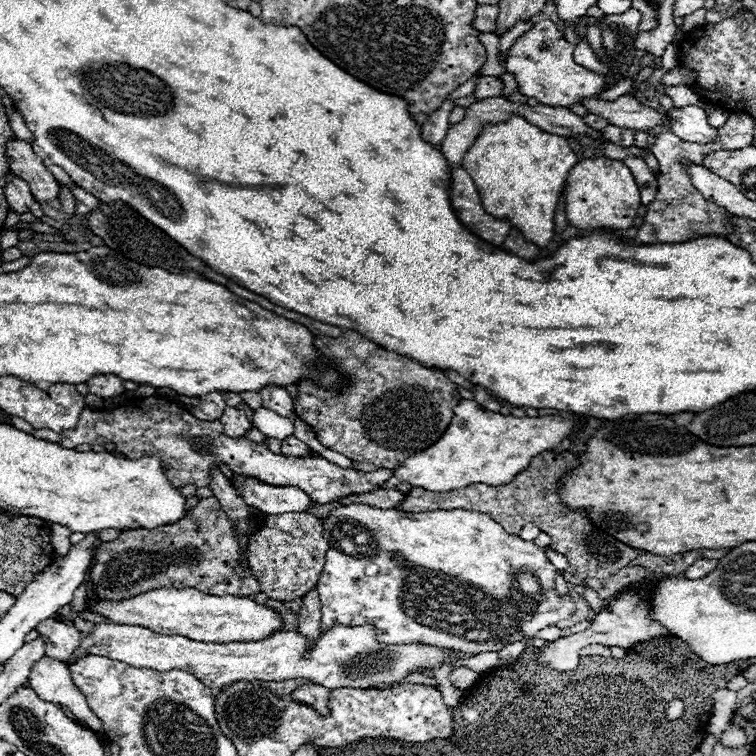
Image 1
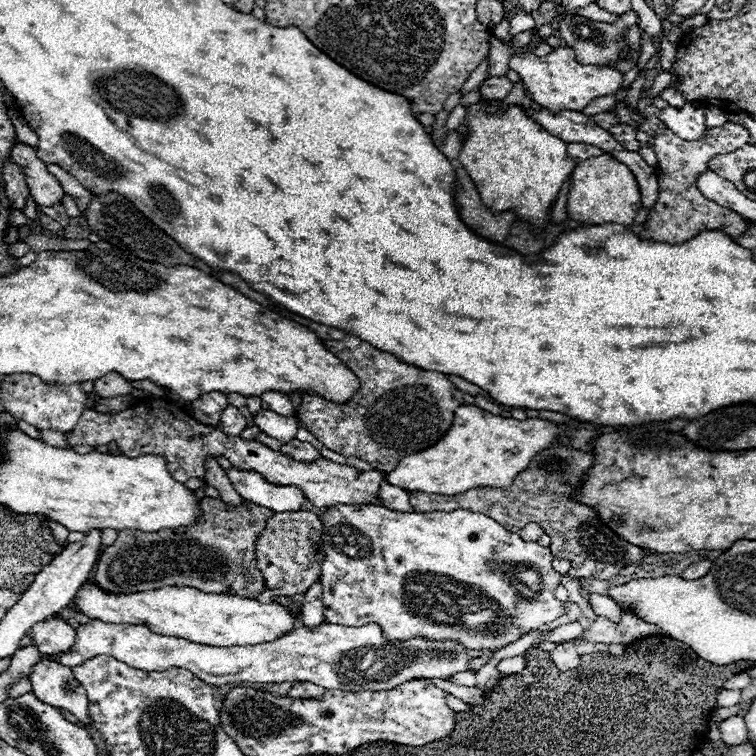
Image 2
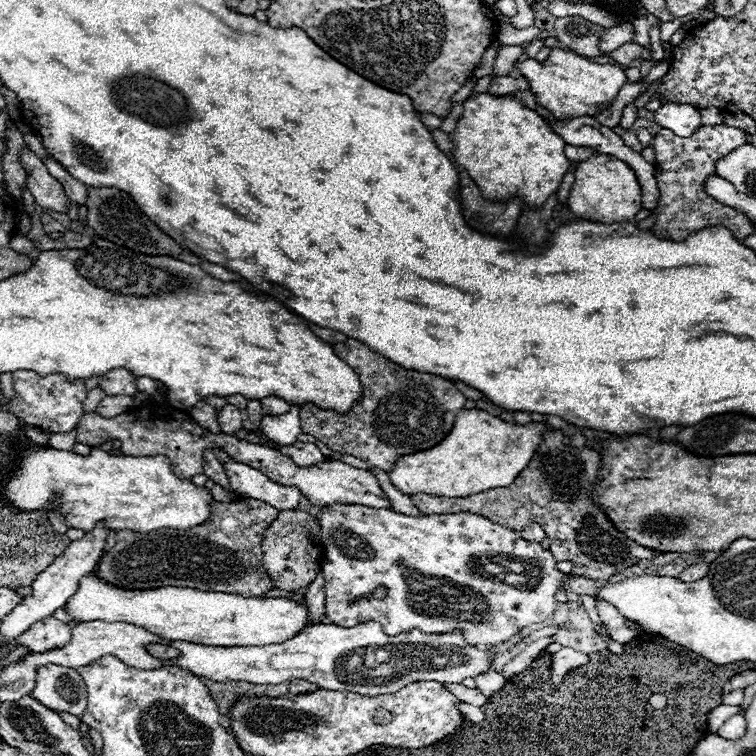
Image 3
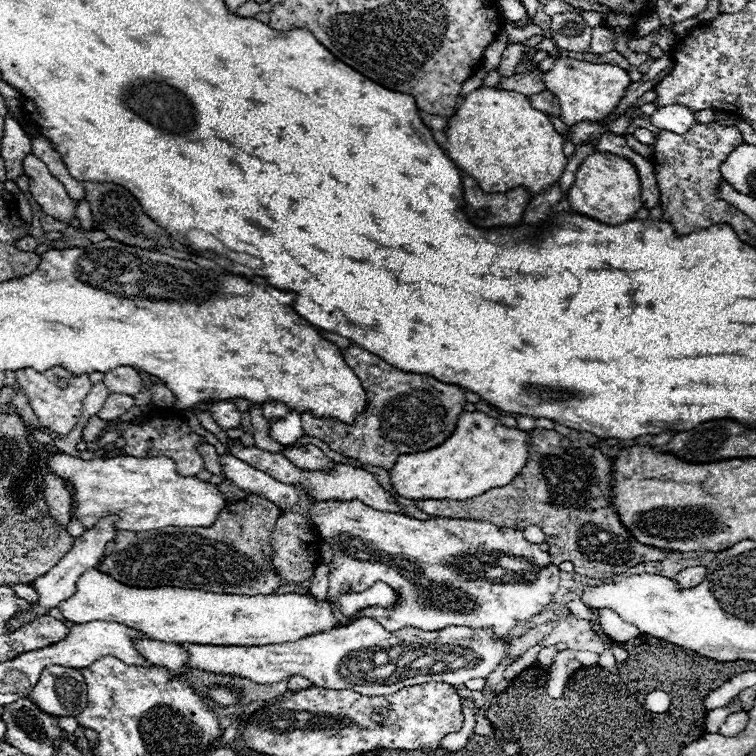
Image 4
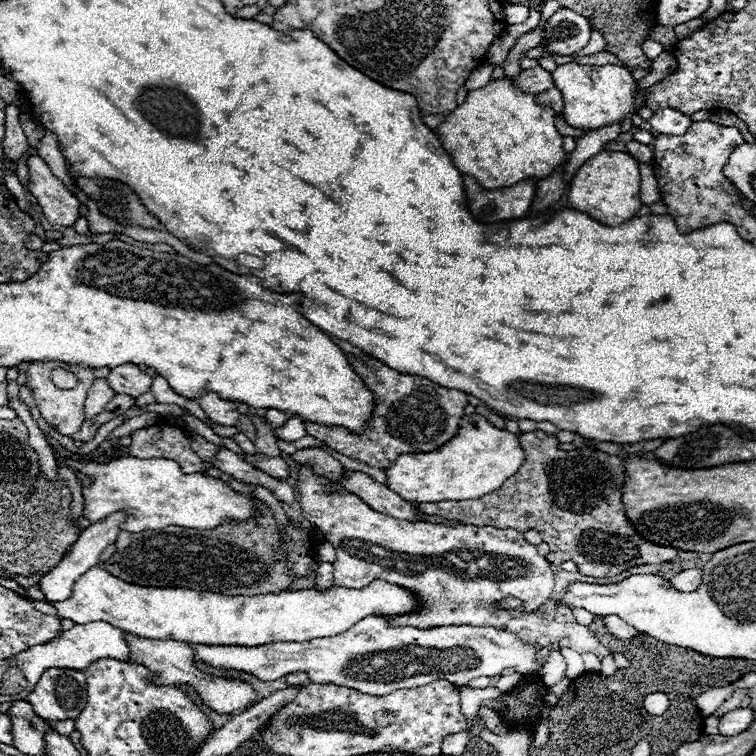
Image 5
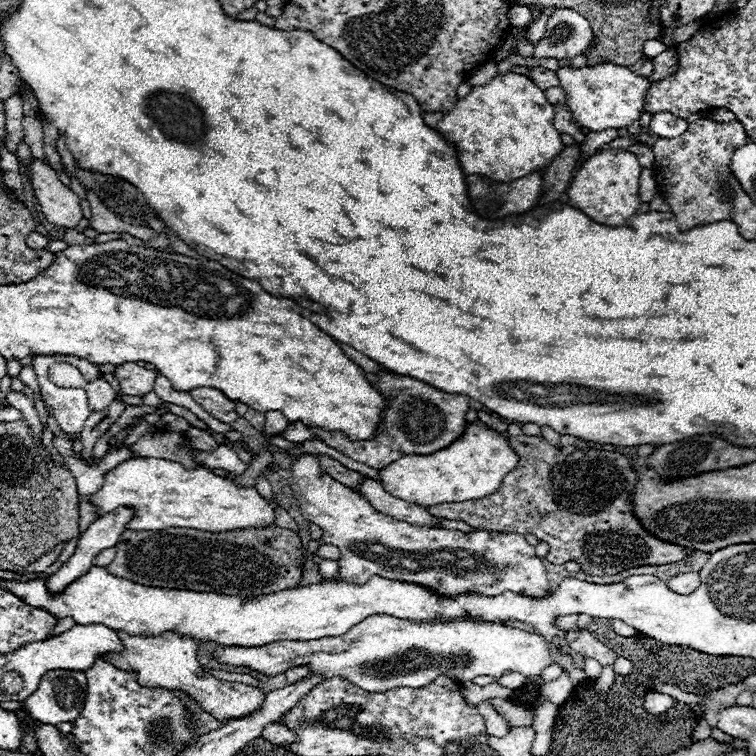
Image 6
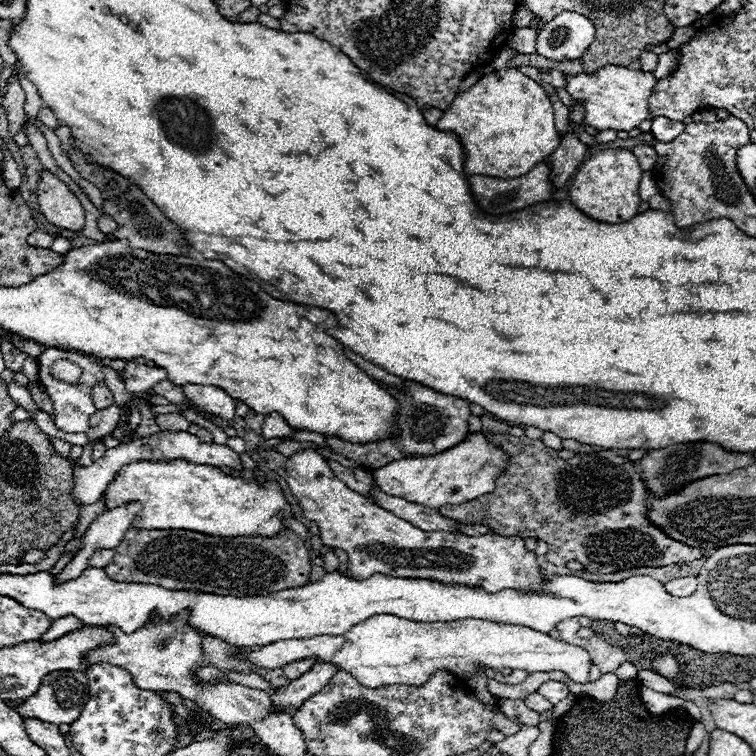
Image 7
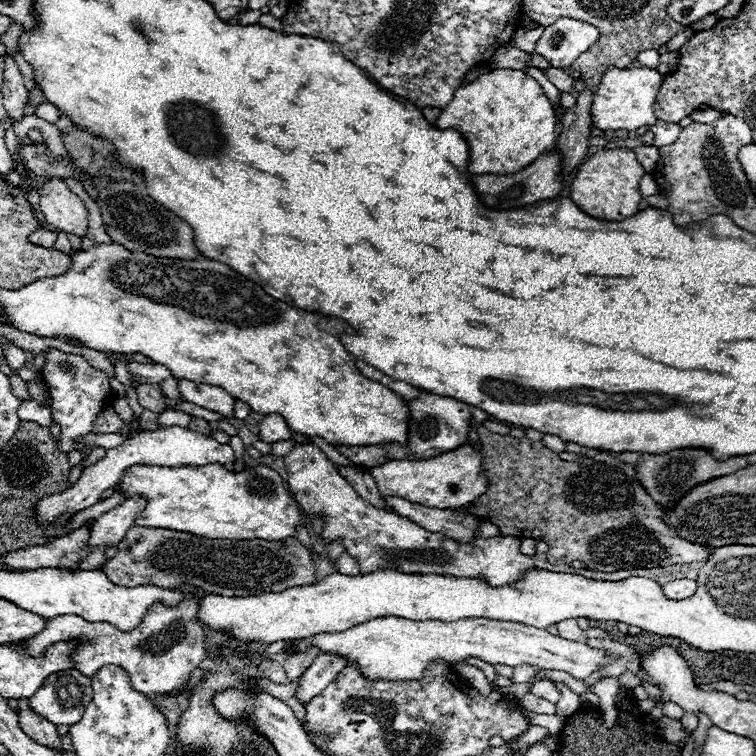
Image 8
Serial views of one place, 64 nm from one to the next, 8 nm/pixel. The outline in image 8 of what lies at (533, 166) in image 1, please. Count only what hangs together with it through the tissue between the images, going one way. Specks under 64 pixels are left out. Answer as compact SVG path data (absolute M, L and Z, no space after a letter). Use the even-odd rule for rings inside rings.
M492 70L488 74L478 76L474 82L458 88L452 104L442 108L436 128L454 128L458 130L470 146L470 164L468 170L472 174L510 174L526 168L532 160L536 160L542 152L554 148L556 144L556 126L554 126L554 108L540 84L520 70Z

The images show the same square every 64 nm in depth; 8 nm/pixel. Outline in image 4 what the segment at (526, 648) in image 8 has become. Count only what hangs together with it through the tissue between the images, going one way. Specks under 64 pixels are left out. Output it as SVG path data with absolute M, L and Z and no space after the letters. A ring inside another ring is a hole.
M360 618L350 626L334 628L298 642L268 646L204 646L182 644L188 654L188 666L214 674L236 674L258 684L274 684L290 676L306 676L314 686L332 690L354 690L364 696L388 696L400 688L424 682L448 682L462 686L470 678L488 678L508 656L510 642L494 638L492 630L468 626L448 626L424 632L404 628L388 632L374 618Z

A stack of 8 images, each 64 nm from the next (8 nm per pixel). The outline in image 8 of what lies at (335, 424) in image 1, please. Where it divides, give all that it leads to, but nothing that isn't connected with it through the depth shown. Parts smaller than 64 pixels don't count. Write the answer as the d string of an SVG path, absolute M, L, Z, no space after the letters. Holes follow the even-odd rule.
M420 390L418 400L408 402L410 408L410 432L408 432L408 444L380 444L380 446L354 446L354 448L342 448L338 446L336 450L352 460L356 466L378 466L390 460L428 460L436 458L440 454L446 454L450 450L456 450L468 442L468 428L470 428L470 406L452 398L444 398L438 394L430 394Z

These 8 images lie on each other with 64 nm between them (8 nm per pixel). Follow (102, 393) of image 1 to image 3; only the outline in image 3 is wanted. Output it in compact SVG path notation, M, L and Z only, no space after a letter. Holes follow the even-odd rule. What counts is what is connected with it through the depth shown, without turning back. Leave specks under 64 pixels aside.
M114 368L108 374L104 374L102 380L100 380L100 388L108 396L116 396L116 394L120 394L120 396L134 396L138 392L136 378L126 368Z

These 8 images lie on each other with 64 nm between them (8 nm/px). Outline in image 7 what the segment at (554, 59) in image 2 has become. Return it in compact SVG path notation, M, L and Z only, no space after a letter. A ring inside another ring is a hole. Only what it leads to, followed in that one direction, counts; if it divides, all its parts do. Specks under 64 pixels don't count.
M604 66L594 76L578 74L568 76L568 94L578 102L584 100L586 104L586 116L584 124L592 126L596 130L632 130L638 128L644 120L652 118L648 110L648 100L652 96L652 90L658 82L658 78L652 72L642 70L630 70L624 66Z

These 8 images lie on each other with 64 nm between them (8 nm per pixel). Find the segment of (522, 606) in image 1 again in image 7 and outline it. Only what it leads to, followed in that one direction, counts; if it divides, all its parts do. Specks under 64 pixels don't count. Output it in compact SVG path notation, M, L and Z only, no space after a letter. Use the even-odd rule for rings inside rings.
M300 450L286 462L286 482L298 500L304 518L318 522L320 540L344 550L350 558L350 576L364 580L376 572L404 578L432 578L482 586L486 592L504 588L532 592L542 582L536 554L524 548L520 536L464 536L450 532L424 532L392 512L372 504L334 476L318 450Z

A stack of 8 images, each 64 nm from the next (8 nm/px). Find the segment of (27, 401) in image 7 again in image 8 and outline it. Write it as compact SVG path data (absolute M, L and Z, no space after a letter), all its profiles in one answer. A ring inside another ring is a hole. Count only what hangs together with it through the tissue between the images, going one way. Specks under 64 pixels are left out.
M14 370L12 372L12 376L10 376L10 382L12 382L12 390L14 390L14 394L16 394L16 398L20 398L20 400L26 400L30 394L28 394L28 382L26 380L22 380L20 376L18 376L18 372Z

